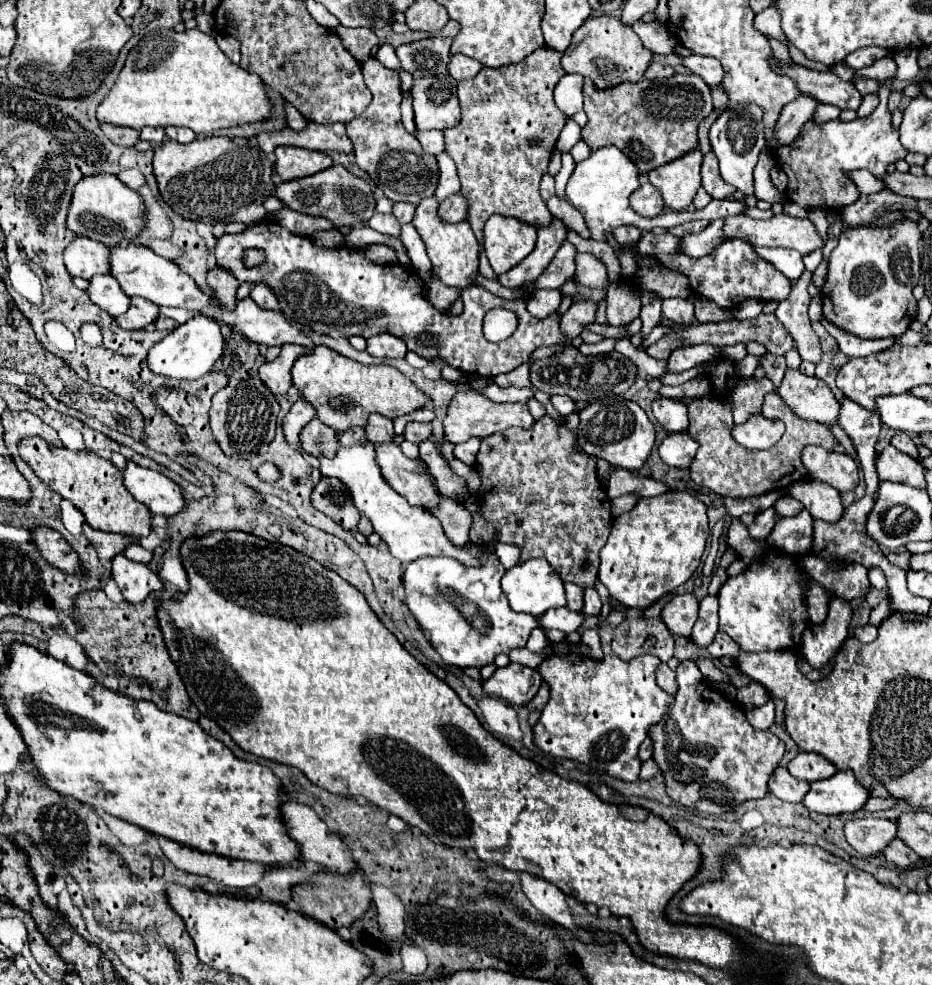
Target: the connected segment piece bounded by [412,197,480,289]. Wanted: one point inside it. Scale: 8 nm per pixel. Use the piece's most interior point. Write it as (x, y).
(452, 248)

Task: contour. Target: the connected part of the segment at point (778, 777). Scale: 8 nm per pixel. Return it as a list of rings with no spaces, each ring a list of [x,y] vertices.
[[[776,767],[776,771],[770,775],[768,781],[770,793],[788,803],[802,803],[804,795],[808,793],[808,787],[810,787],[808,781],[794,779],[786,767]]]

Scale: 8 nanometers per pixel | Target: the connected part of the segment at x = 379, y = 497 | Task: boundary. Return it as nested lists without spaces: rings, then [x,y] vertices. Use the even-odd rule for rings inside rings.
[[[356,443],[352,447],[340,447],[334,459],[320,459],[320,471],[322,475],[336,477],[348,485],[358,511],[372,521],[374,531],[388,543],[390,553],[402,563],[410,563],[428,555],[446,555],[446,557],[454,557],[462,561],[468,567],[480,567],[482,559],[472,555],[466,547],[454,545],[444,535],[440,521],[430,511],[422,507],[412,507],[402,495],[398,495],[388,483],[384,483],[384,477],[380,475],[376,467],[374,455],[376,453],[372,443],[366,443],[366,445]]]

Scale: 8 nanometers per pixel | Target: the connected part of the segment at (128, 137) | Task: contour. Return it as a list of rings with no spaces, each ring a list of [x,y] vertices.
[[[102,123],[102,127],[104,127],[104,133],[108,135],[108,139],[112,139],[114,143],[120,143],[124,147],[134,147],[140,141],[140,131],[136,131],[136,129],[110,125],[110,123]]]

